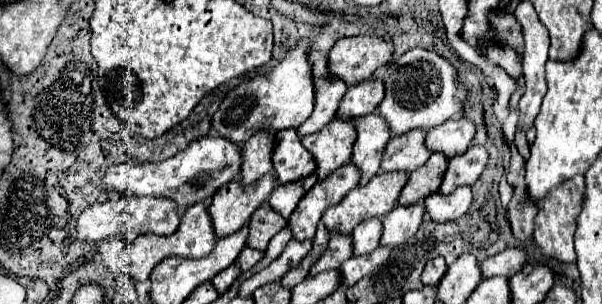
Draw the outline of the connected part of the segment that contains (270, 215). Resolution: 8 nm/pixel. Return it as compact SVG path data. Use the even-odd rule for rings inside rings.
M263 202L263 206L259 206L259 210L255 210L255 214L251 216L249 222L249 240L247 246L265 252L269 240L287 224L287 220L277 214L275 210L271 210L271 206L267 202Z

